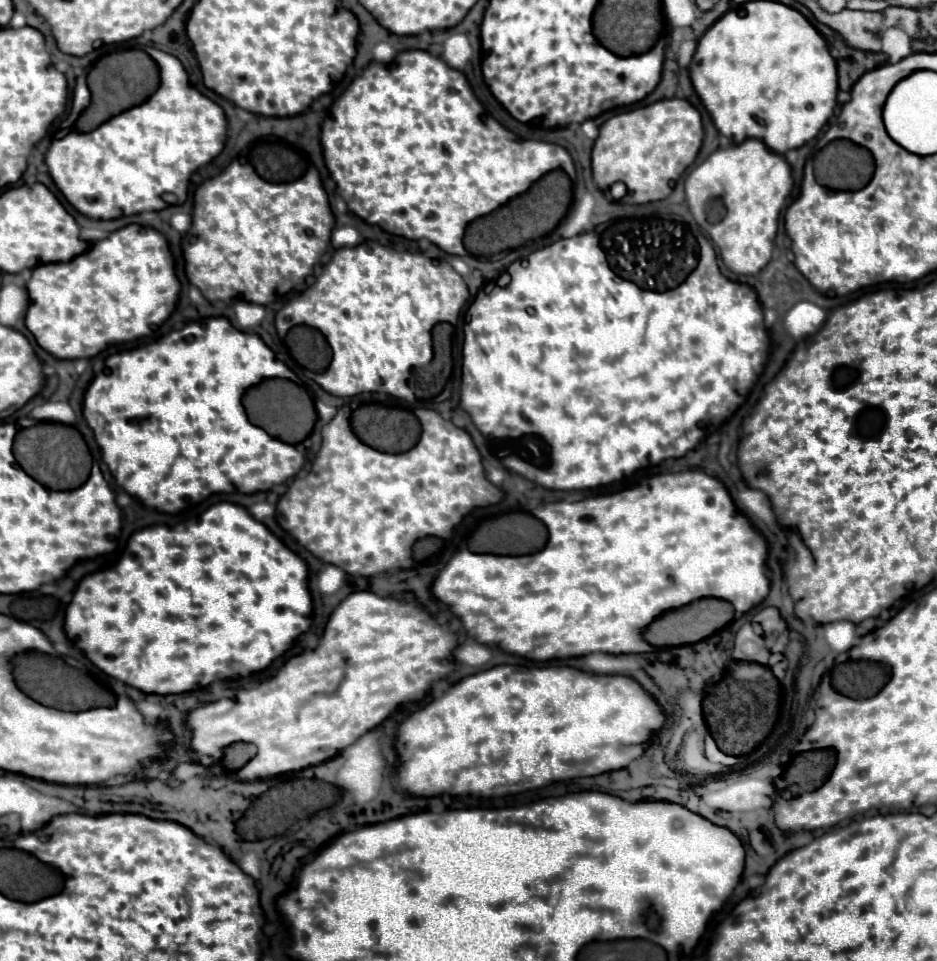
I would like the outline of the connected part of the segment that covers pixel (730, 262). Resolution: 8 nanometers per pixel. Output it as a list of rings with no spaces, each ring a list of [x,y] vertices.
[[[750,138],[738,146],[712,152],[696,166],[686,178],[686,202],[694,220],[720,248],[728,270],[754,276],[772,256],[780,208],[790,188],[792,172],[788,162],[768,150],[764,142]]]

